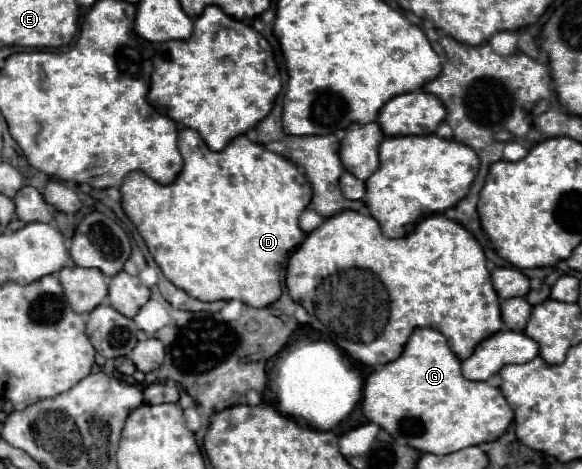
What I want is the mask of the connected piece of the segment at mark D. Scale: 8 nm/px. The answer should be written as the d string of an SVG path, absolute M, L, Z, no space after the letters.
M181 129L179 131L179 151L183 155L185 167L179 173L179 177L177 177L175 183L161 185L161 183L149 179L145 173L133 171L133 173L127 175L127 179L125 179L123 187L121 187L121 195L123 195L121 205L123 205L123 211L127 213L127 217L139 229L141 237L145 239L145 243L149 247L149 253L153 255L153 259L161 267L163 275L175 287L183 289L185 293L189 293L191 297L195 297L199 301L221 301L221 299L229 301L229 299L237 299L237 301L243 301L245 305L251 305L251 307L267 307L267 305L275 303L281 297L281 269L283 269L283 265L285 265L285 261L289 257L289 251L293 251L301 243L301 239L305 237L305 233L299 227L299 217L307 209L307 205L311 203L311 185L307 183L305 175L297 169L297 165L293 161L289 161L289 159L285 159L285 157L269 151L261 143L249 141L245 135L235 137L223 151L211 151L195 129Z

